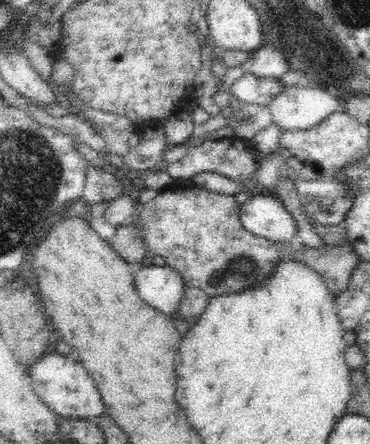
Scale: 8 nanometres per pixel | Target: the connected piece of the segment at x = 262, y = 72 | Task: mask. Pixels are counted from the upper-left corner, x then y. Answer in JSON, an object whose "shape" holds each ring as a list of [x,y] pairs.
{"shape":[[[274,45],[260,46],[245,63],[245,71],[258,78],[280,78],[288,71],[286,58]]]}

